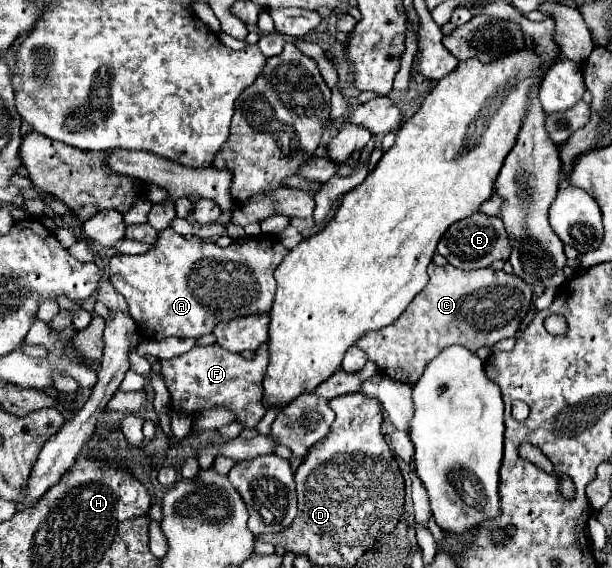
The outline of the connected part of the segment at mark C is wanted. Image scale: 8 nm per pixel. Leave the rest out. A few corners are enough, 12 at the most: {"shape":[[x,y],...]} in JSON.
{"shape":[[430,264],[394,324],[356,342],[410,386],[452,344],[514,338],[532,288]]}

